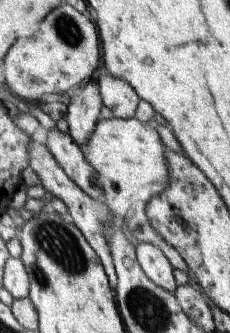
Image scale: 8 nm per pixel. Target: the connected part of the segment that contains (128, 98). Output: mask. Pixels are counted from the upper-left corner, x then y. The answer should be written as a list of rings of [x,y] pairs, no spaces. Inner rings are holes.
[[[110,74],[100,78],[98,84],[104,105],[111,109],[117,118],[134,118],[140,99],[128,82]]]

